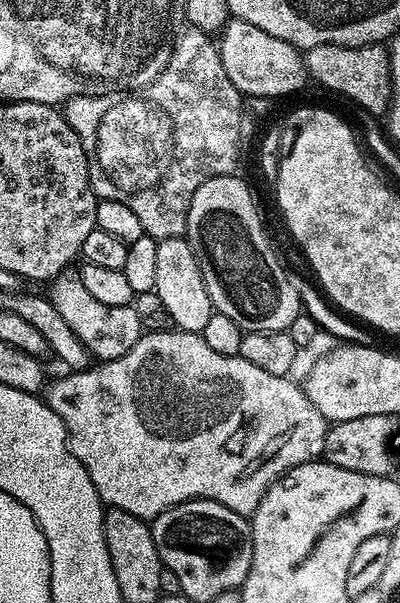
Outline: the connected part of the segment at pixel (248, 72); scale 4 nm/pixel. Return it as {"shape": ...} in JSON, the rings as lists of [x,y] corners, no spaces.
{"shape":[[[229,19],[219,33],[218,47],[226,78],[230,78],[245,97],[288,96],[306,81],[301,49],[282,42],[282,38],[274,38],[274,34],[266,34],[266,30],[258,30],[258,26],[250,26],[245,20]]]}

